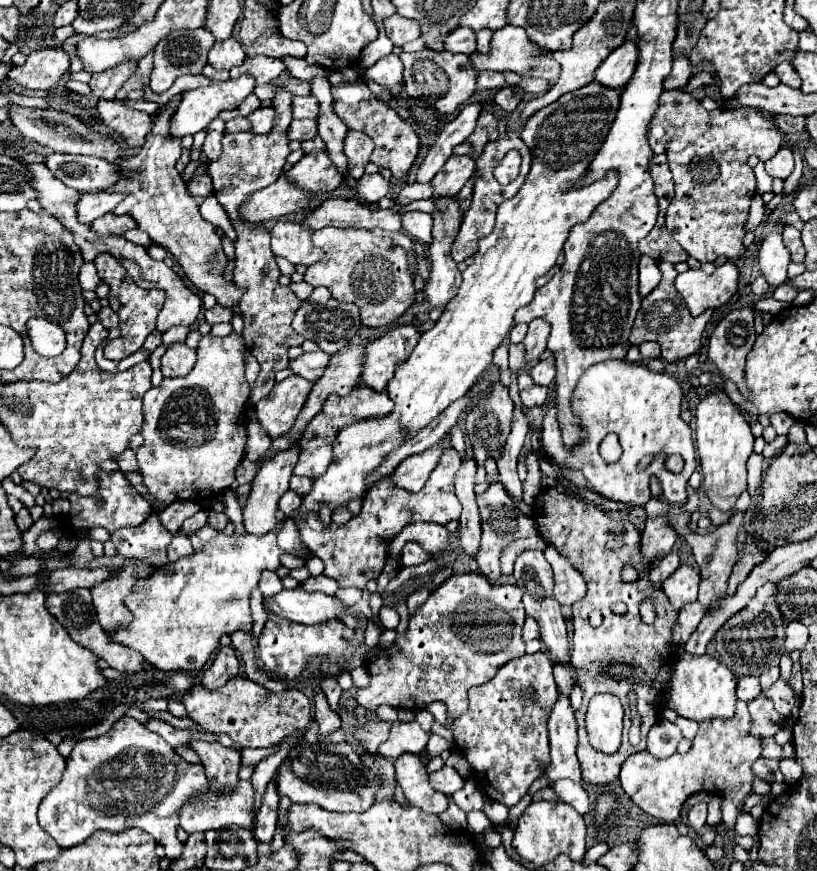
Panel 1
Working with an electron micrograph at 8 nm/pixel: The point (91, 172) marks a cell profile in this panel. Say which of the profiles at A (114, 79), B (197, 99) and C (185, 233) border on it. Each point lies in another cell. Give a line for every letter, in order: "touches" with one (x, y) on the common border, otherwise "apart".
A: apart
B: apart
C: touches (110, 185)

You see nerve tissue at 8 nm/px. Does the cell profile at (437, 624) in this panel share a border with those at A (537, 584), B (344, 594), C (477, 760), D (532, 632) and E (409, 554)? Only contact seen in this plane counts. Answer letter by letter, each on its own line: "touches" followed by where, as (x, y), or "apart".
A: touches (521, 598)
B: apart
C: touches (484, 683)
D: touches (521, 630)
E: apart

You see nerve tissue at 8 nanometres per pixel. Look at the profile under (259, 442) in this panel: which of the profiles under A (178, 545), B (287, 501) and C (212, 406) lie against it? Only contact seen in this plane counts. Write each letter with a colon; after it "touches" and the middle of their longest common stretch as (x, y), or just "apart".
A: apart
B: apart
C: touches (246, 436)

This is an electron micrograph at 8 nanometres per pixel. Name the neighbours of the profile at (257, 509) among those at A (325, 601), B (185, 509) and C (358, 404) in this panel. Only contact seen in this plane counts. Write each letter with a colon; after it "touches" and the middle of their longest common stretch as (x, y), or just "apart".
A: apart
B: apart
C: touches (298, 455)

